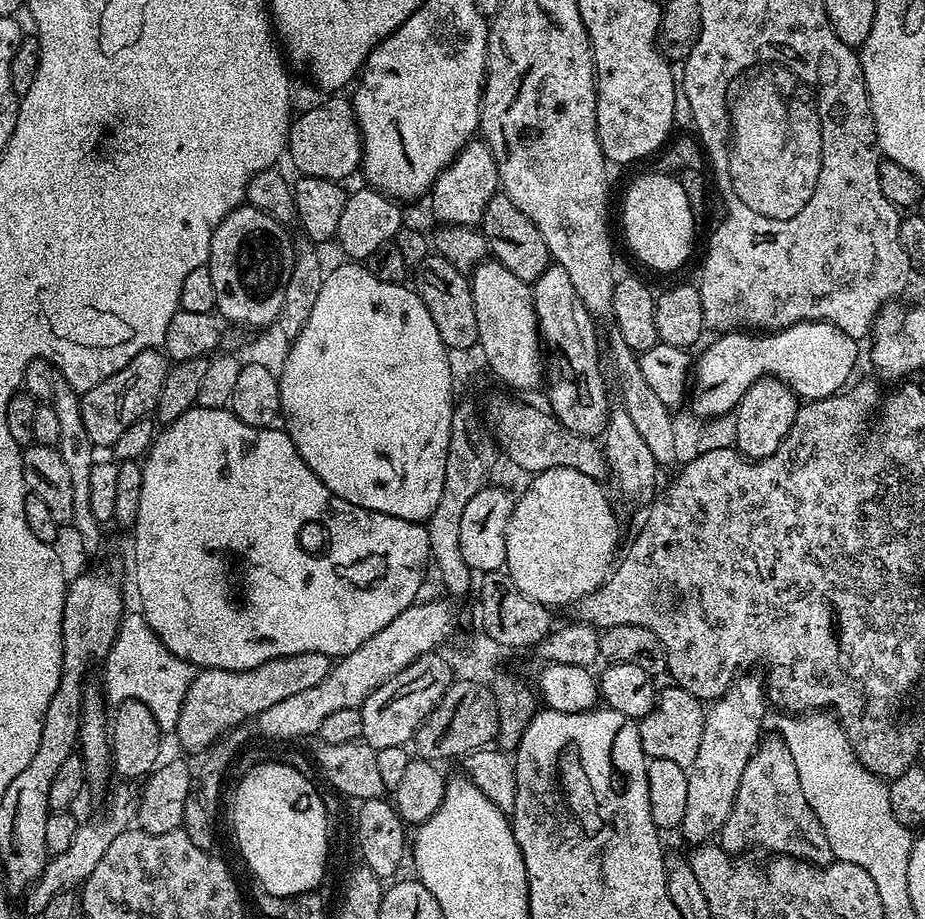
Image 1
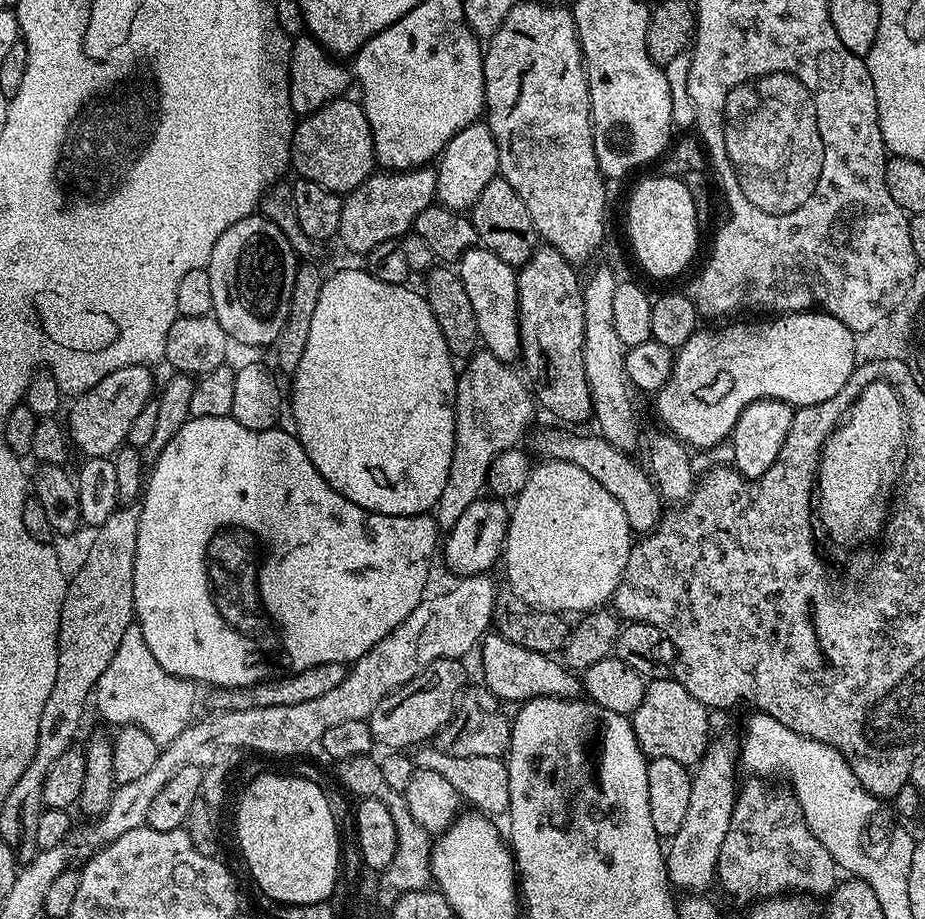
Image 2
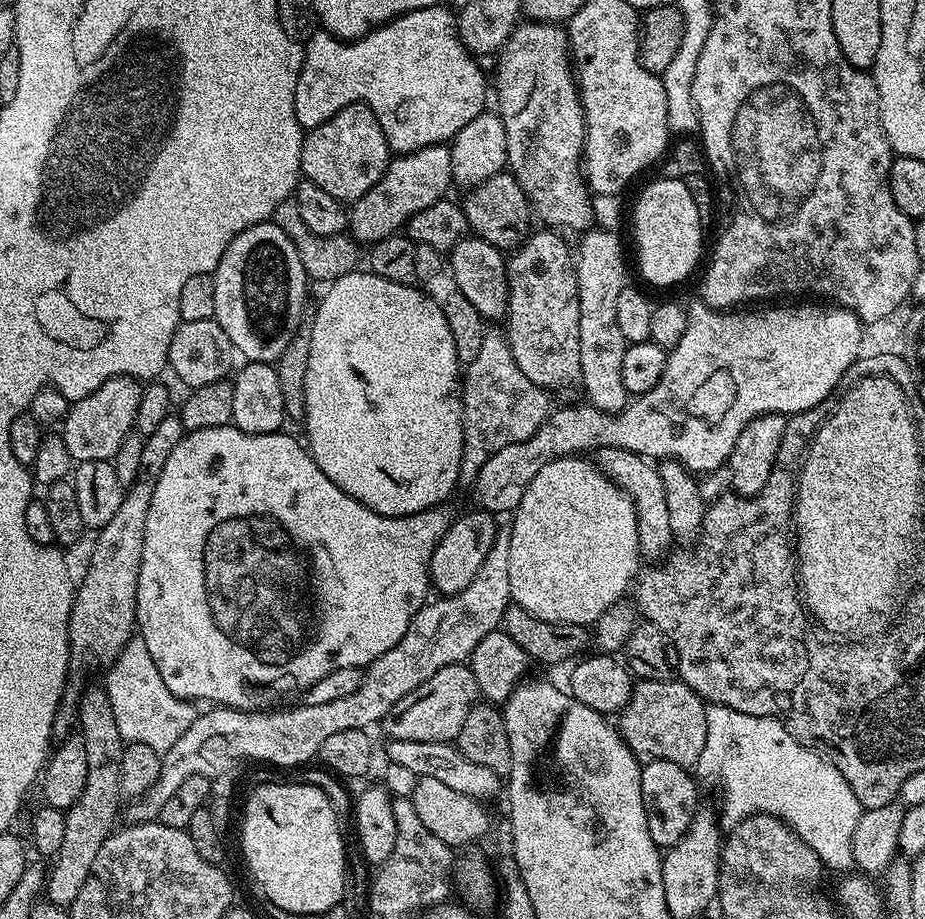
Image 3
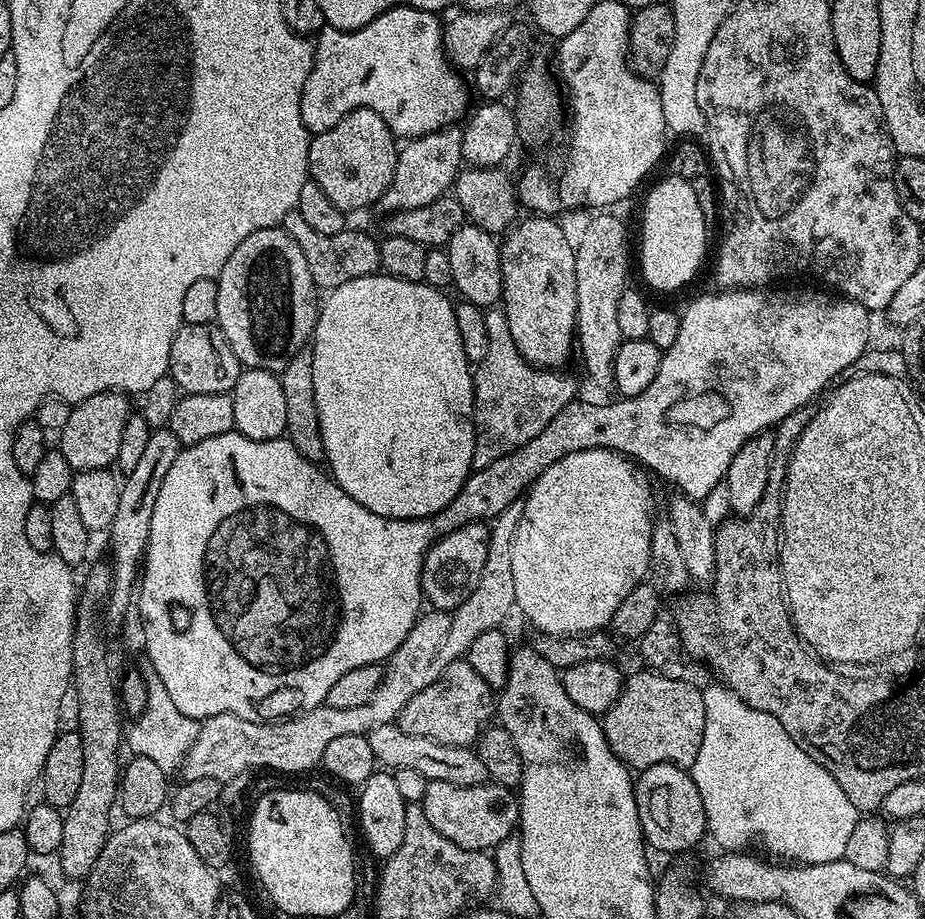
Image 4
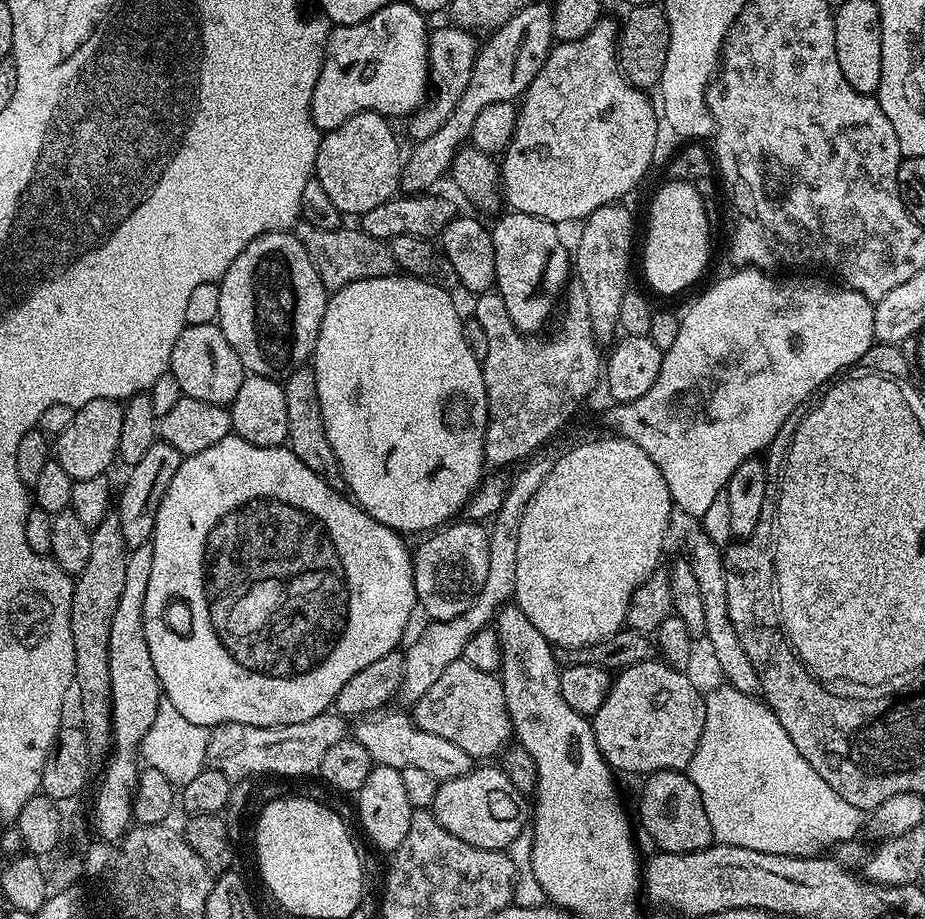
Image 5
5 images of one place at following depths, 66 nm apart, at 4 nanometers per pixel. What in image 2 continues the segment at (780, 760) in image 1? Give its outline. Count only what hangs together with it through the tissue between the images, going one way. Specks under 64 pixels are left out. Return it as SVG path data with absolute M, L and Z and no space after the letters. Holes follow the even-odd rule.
M763 779L749 780L745 788L743 785L739 789L730 828L718 854L718 884L747 902L785 894L827 897L838 883L838 869L830 850L806 826L800 803L787 787L767 788Z

